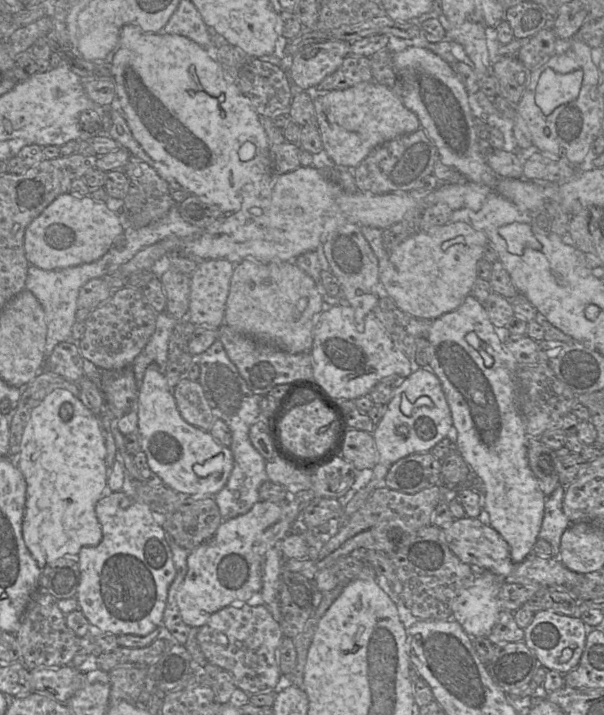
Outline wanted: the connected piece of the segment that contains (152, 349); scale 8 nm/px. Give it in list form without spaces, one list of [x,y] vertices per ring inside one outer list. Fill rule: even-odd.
[[[166,311],[157,314],[155,332],[130,366],[138,388],[143,380],[145,370],[150,364],[156,364],[163,373],[165,372],[168,364],[169,340],[177,323],[178,321]]]

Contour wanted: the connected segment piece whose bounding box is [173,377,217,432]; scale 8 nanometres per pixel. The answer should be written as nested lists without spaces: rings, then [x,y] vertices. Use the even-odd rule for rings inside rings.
[[[182,377],[173,388],[173,396],[186,422],[207,432],[210,431],[217,418],[213,415],[198,381]]]

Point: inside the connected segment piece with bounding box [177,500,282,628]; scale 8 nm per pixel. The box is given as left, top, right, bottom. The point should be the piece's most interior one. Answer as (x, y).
(227, 568)

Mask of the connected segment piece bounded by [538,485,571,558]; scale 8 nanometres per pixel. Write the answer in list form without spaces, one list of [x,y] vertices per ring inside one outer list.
[[[559,485],[551,495],[546,497],[545,512],[538,539],[546,540],[552,547],[553,557],[560,556],[560,542],[570,521],[563,512],[565,487]]]

